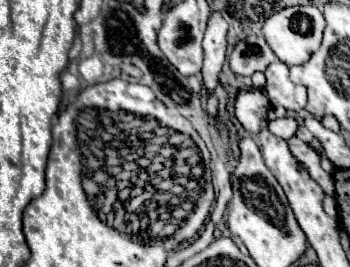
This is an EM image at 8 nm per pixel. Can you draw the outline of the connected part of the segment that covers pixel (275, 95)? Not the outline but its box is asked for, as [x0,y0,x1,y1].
[266,61,306,111]

